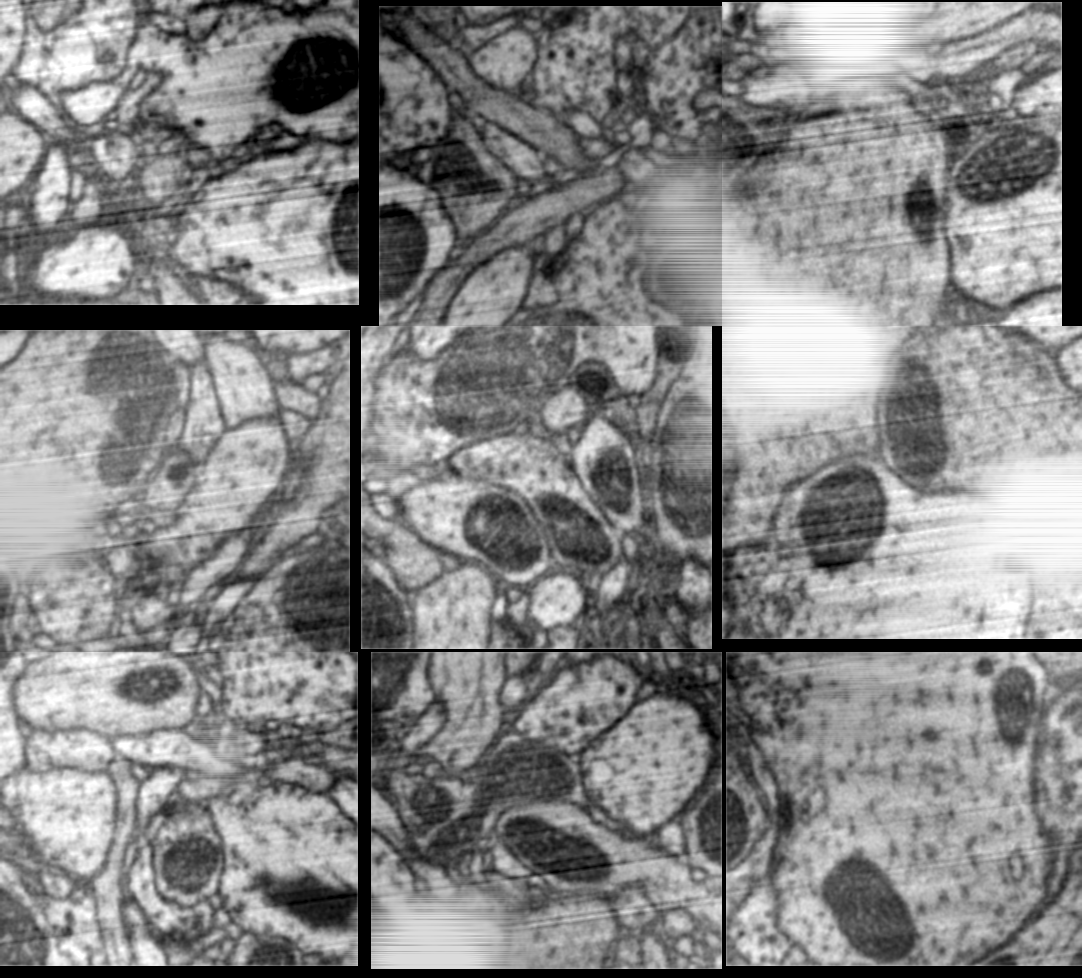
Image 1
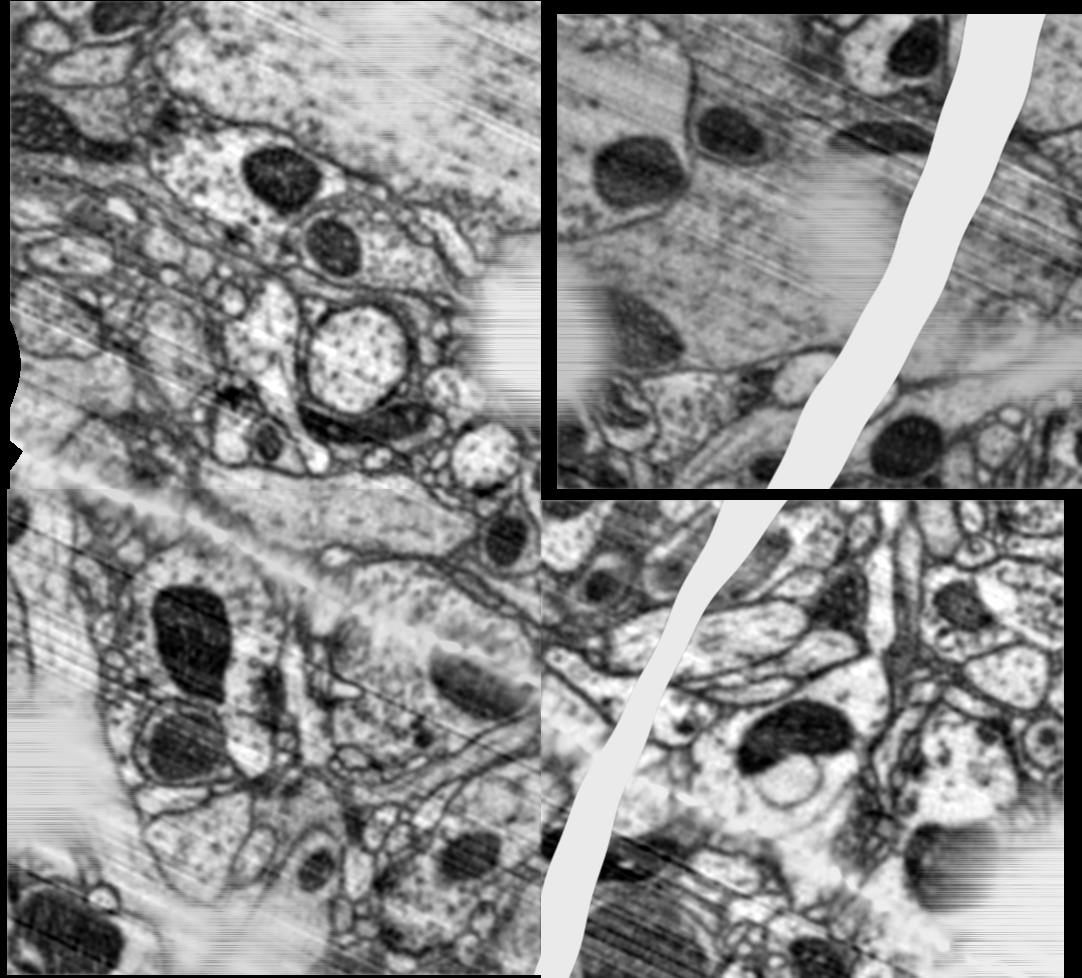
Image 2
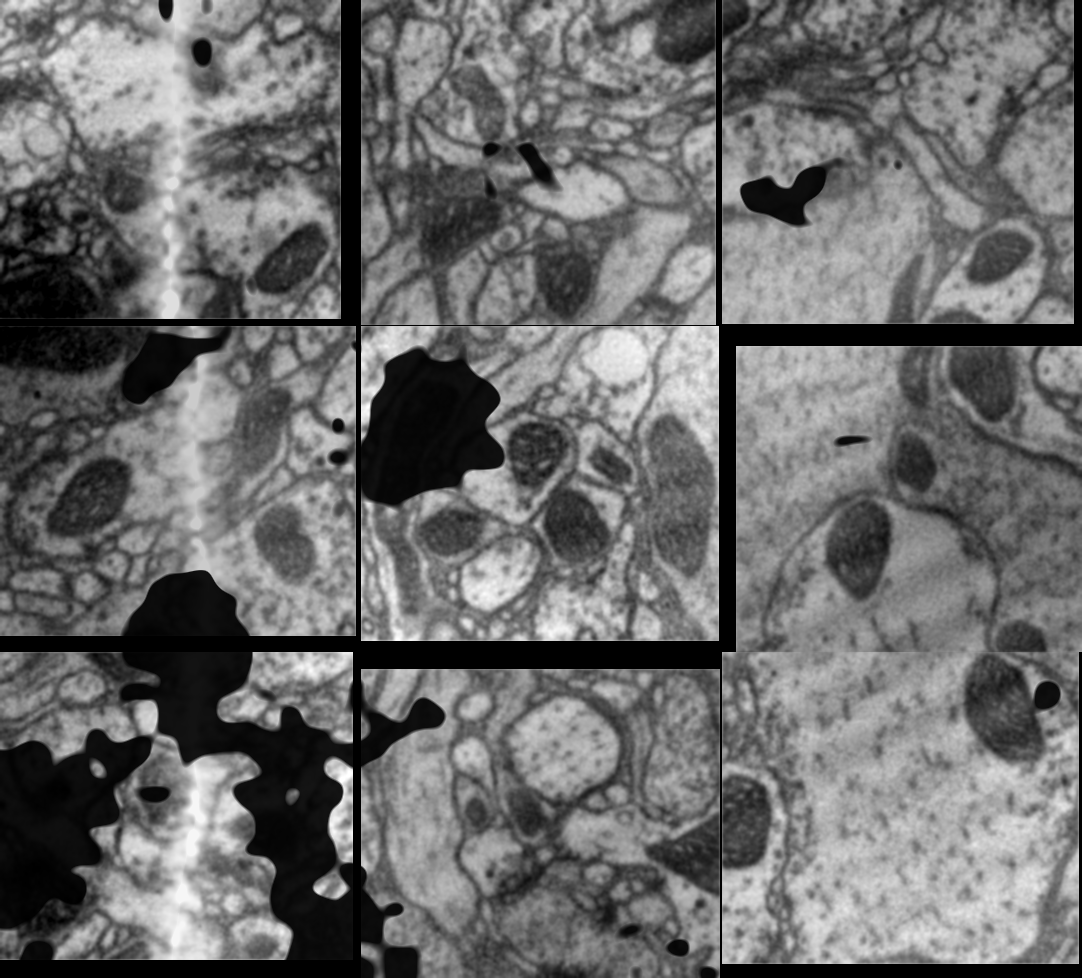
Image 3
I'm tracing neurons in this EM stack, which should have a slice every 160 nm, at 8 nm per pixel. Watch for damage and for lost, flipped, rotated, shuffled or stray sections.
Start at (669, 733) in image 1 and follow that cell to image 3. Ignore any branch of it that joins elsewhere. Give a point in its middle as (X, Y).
(566, 747)

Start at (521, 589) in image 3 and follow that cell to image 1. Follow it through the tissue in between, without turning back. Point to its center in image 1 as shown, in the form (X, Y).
(556, 601)

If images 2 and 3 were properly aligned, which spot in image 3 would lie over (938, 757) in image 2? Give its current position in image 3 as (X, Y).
(320, 95)

